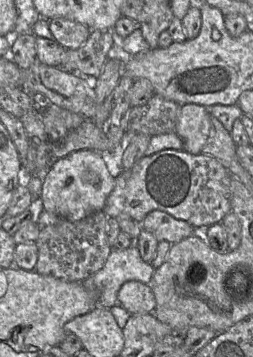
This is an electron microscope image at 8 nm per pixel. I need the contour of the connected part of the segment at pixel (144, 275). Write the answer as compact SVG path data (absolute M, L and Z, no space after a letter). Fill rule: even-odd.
M113 247L104 266L82 281L83 286L97 298L98 306L120 306L118 292L127 281L149 284L155 268L145 262L136 247L125 249Z

